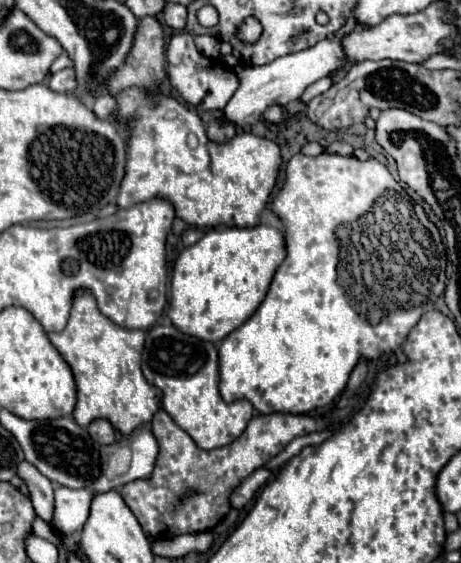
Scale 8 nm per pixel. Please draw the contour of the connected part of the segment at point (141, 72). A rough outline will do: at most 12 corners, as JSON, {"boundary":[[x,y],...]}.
{"boundary":[[140,20],[126,62],[110,76],[110,94],[166,78],[162,28]]}

